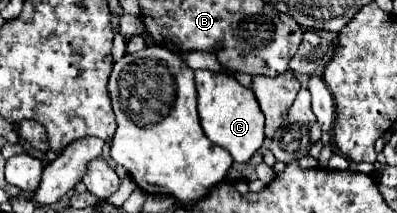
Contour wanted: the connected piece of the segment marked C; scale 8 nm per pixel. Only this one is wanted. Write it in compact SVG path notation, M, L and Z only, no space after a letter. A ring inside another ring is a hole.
M195 70L195 86L199 94L199 118L205 130L205 136L225 148L235 162L247 162L265 140L265 116L257 104L257 98L251 88L241 86L233 76L225 72Z

